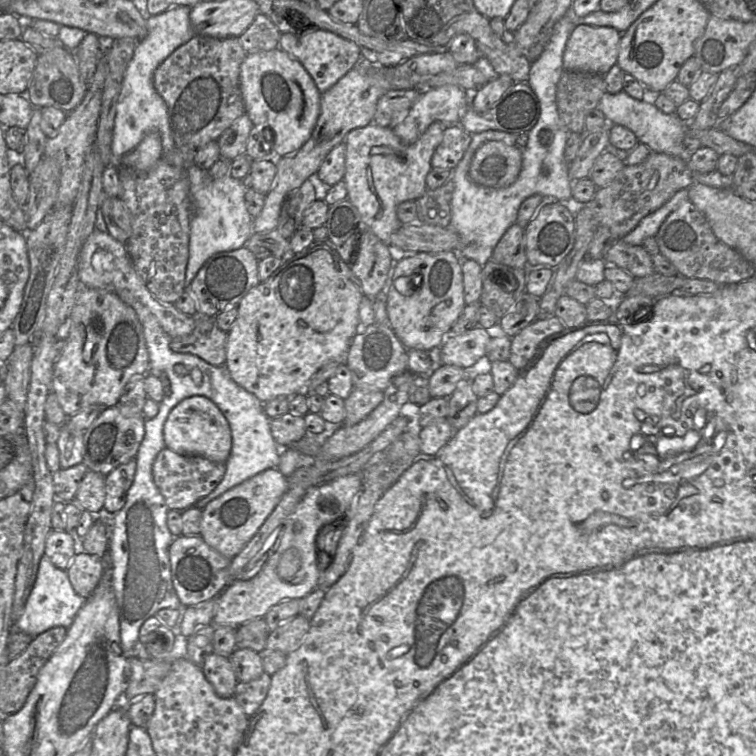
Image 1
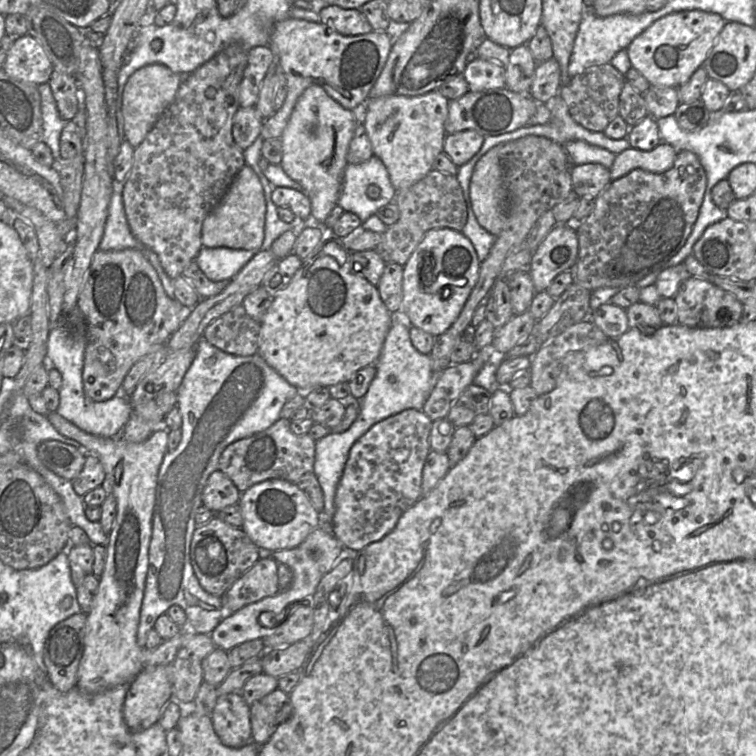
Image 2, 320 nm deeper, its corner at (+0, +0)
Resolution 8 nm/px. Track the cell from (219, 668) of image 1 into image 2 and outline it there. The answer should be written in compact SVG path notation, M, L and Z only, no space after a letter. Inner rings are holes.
M241 692L218 696L211 720L225 746L241 748L252 743L250 709Z

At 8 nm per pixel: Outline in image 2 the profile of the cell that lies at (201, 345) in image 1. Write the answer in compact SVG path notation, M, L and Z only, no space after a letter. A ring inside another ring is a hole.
M241 304L209 324L202 338L228 354L252 356L258 352L260 329Z

